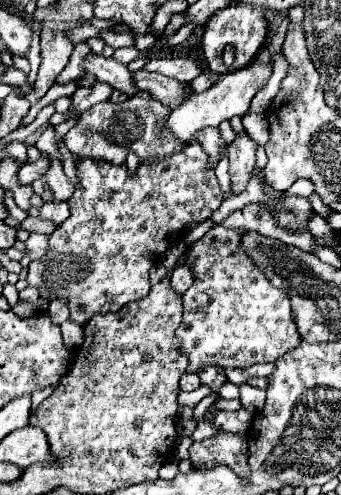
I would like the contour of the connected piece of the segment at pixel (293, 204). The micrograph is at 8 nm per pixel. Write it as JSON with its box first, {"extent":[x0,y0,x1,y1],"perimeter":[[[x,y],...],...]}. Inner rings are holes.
{"extent":[254,174,314,232],"perimeter":[[[254,174],[254,178],[262,184],[268,200],[260,202],[260,206],[264,206],[270,216],[274,218],[278,228],[284,230],[292,230],[292,232],[304,232],[308,230],[308,222],[314,216],[312,204],[308,202],[308,198],[302,196],[284,196],[284,192],[274,192],[270,186],[266,186],[264,182],[264,174]]]}

